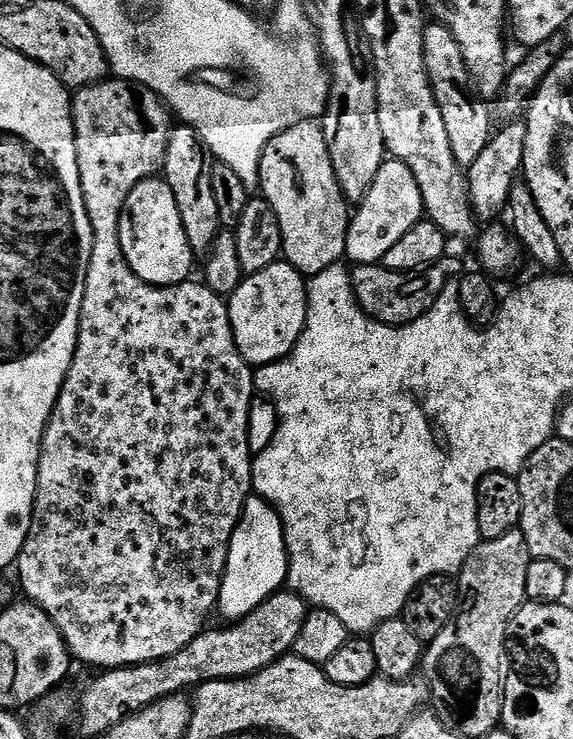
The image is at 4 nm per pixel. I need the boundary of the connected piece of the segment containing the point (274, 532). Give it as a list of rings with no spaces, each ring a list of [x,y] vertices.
[[[255,494],[249,495],[228,543],[228,556],[224,559],[224,572],[220,577],[218,612],[235,618],[248,616],[263,600],[281,591],[287,578],[288,547],[280,515],[268,501]]]

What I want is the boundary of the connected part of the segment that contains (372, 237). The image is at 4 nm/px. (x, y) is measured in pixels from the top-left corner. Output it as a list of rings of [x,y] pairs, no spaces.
[[[391,158],[376,172],[348,233],[344,236],[344,248],[352,262],[383,261],[386,250],[394,242],[401,240],[403,235],[410,234],[413,226],[425,219],[424,192],[422,184],[416,181],[417,173],[400,160]]]

